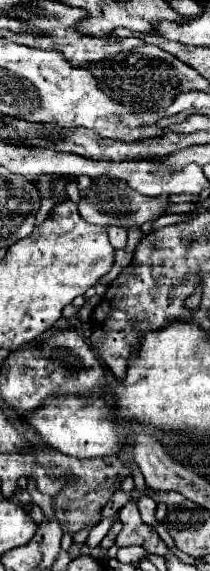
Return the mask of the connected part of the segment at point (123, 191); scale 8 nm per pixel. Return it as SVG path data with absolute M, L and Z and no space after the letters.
M109 176L103 178L95 178L91 188L81 192L81 218L89 224L95 226L121 226L129 230L135 226L143 226L145 222L153 222L159 216L163 216L169 208L169 196L157 196L157 198L149 198L143 196L139 192L135 192L133 188L129 188L127 182L121 180L113 180Z

